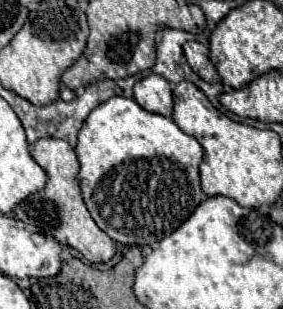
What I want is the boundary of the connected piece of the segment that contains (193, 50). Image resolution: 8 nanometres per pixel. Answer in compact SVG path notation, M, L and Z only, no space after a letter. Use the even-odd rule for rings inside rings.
M188 41L184 45L184 55L186 55L186 61L188 65L206 81L206 83L216 83L220 81L214 65L210 63L208 59L208 47L198 43L198 41Z

